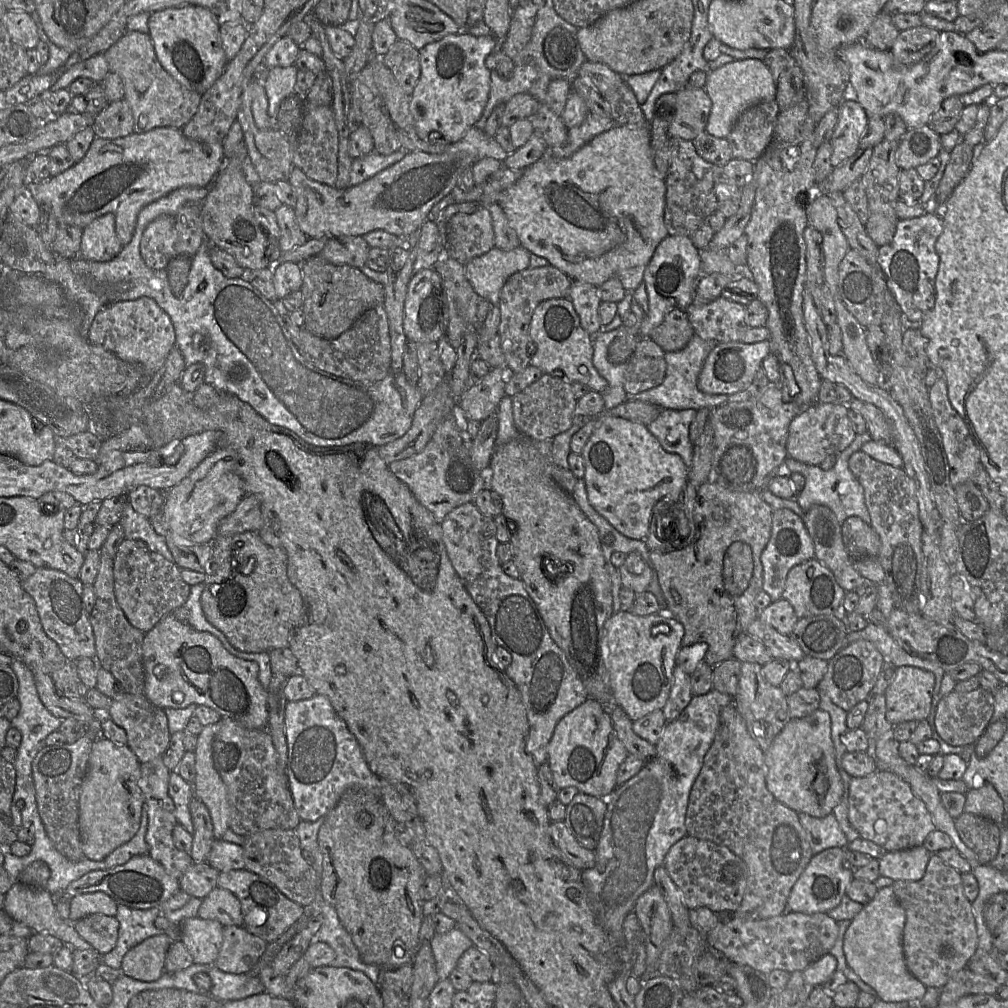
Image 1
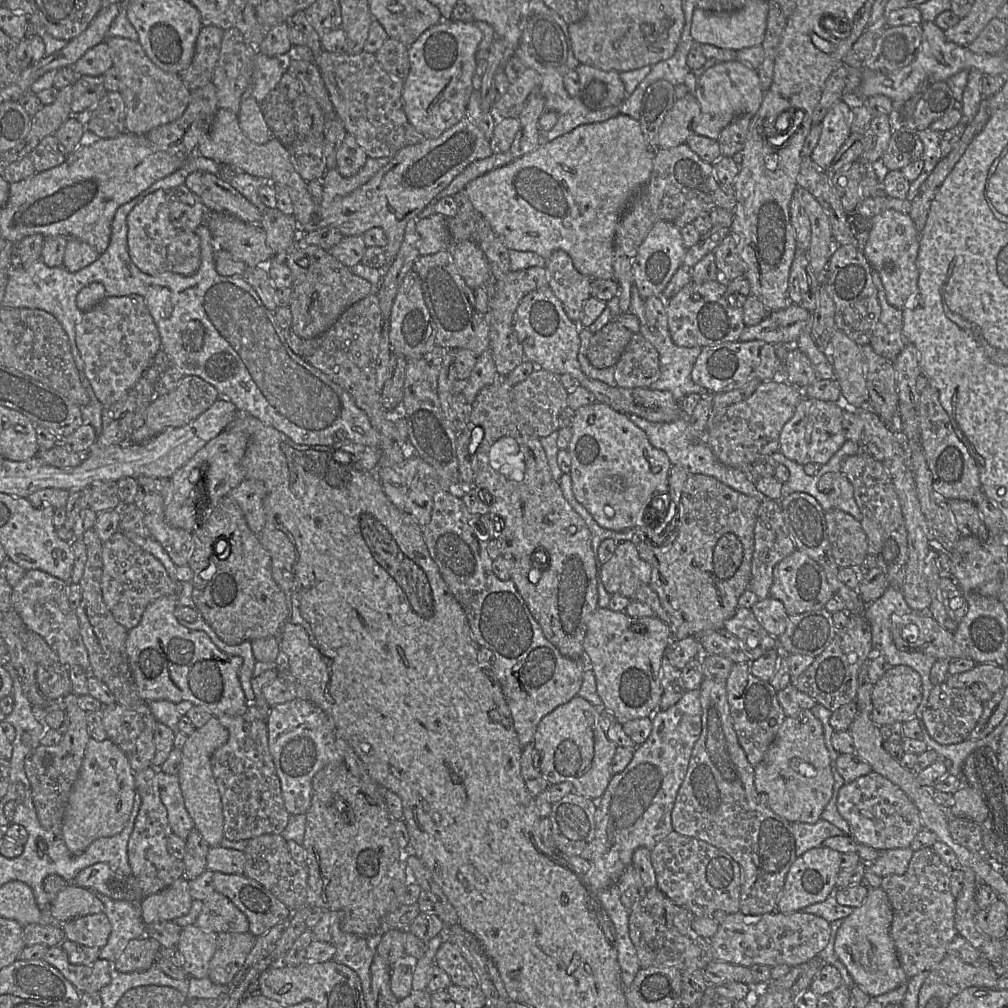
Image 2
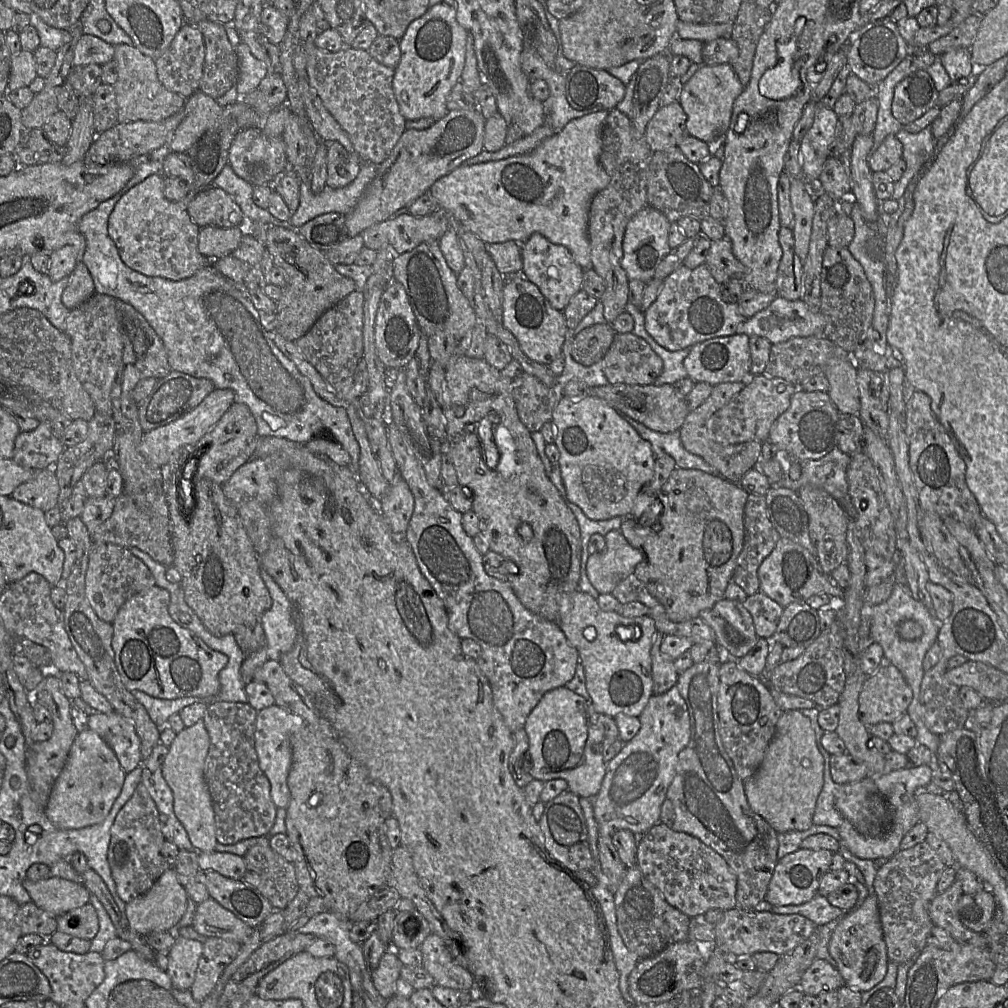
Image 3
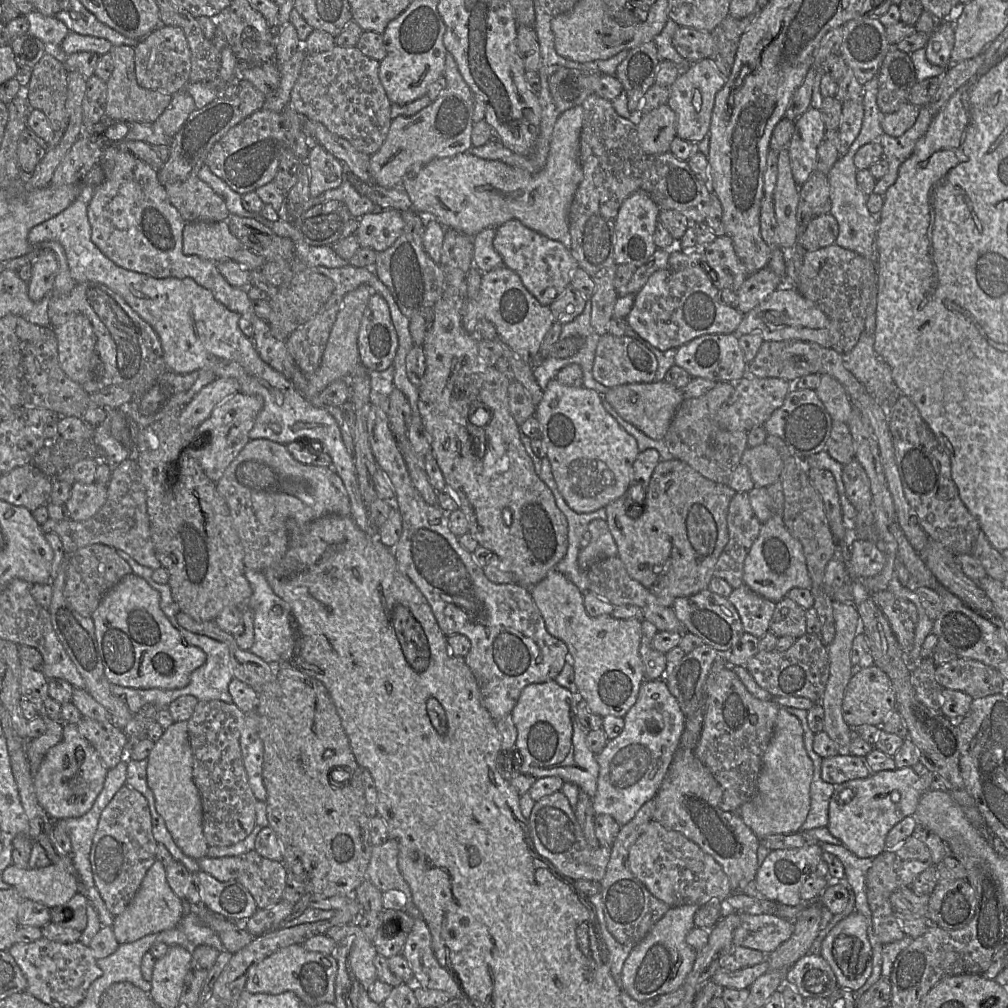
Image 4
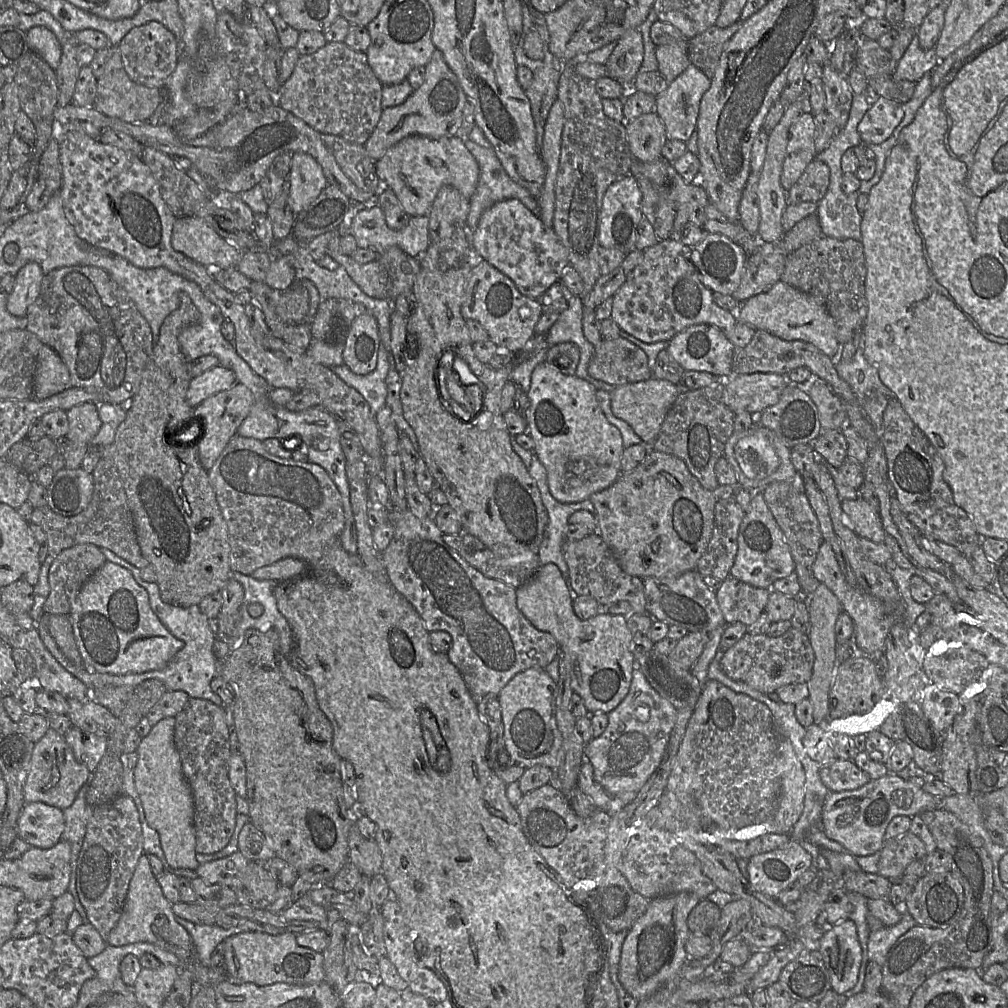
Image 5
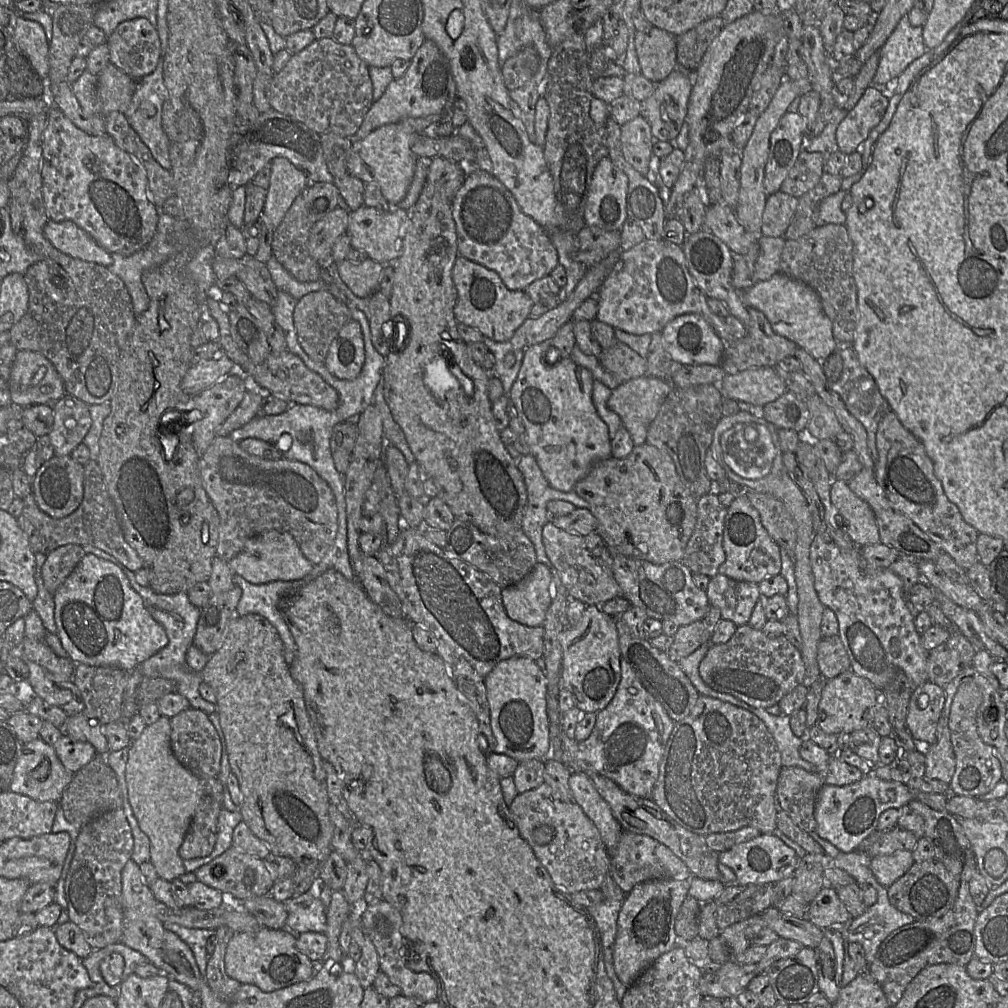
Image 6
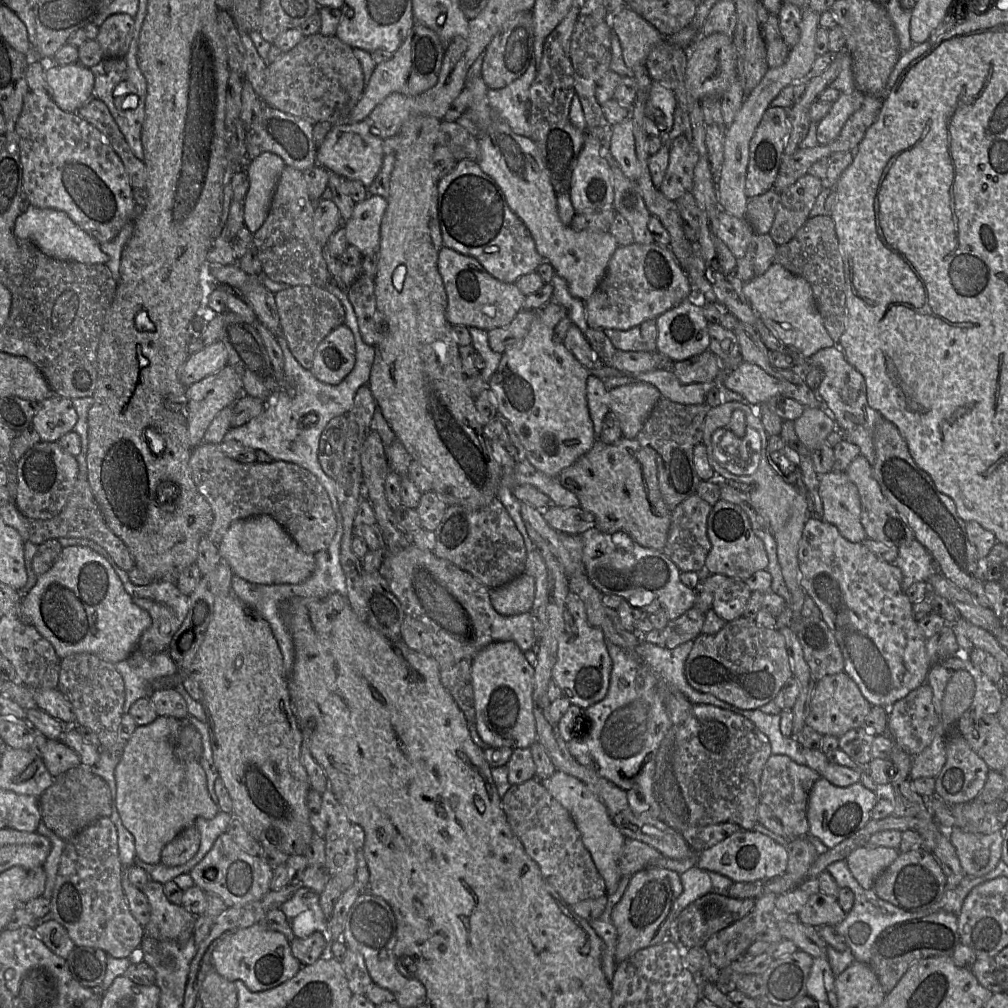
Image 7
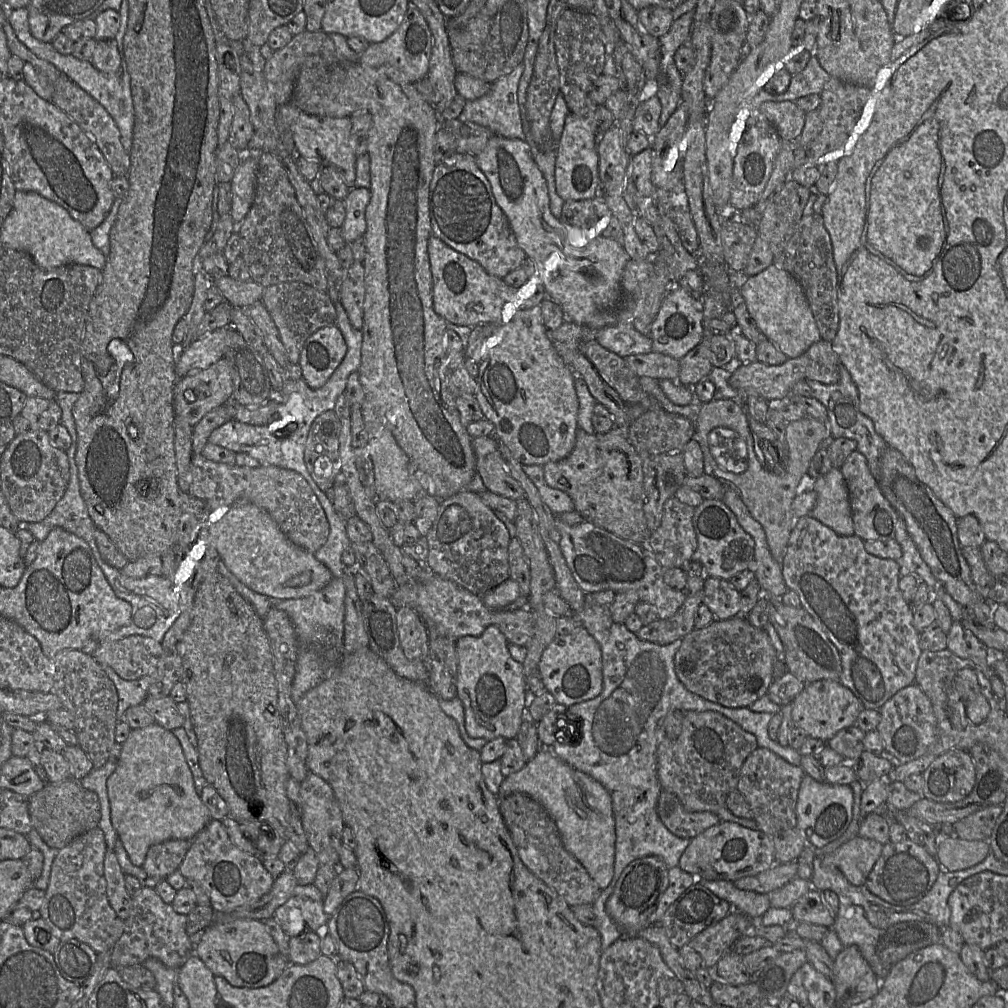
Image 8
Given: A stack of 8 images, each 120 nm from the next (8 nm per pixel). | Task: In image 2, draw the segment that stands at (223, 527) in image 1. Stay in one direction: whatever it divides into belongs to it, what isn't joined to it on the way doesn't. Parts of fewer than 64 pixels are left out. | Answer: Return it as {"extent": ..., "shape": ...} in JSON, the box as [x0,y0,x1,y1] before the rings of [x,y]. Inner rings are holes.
{"extent":[228,478,265,535],"shape":[[[245,478],[228,494],[242,509],[249,528],[256,535],[260,534],[265,524],[265,495],[264,483],[250,478]]]}

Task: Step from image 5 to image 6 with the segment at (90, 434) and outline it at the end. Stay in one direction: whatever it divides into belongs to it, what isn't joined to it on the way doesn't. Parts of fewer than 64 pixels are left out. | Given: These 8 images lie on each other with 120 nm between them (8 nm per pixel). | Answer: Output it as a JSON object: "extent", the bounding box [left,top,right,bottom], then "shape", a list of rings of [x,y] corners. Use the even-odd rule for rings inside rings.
{"extent":[48,394,91,456],"shape":[[[65,394],[52,404],[52,408],[54,424],[48,434],[50,442],[56,455],[71,456],[91,428],[89,405],[73,395]]]}

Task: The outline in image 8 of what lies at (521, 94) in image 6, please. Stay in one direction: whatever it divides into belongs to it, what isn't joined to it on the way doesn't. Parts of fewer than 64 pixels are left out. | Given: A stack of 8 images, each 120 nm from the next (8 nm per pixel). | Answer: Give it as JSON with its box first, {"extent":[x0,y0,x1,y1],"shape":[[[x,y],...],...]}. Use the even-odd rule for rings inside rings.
{"extent":[459,63,525,140],"shape":[[[523,63],[519,64],[510,74],[507,74],[492,83],[490,91],[475,100],[467,101],[464,110],[459,116],[463,122],[473,122],[487,127],[495,134],[506,138],[525,140],[521,113],[518,103],[518,86],[524,72]]]}

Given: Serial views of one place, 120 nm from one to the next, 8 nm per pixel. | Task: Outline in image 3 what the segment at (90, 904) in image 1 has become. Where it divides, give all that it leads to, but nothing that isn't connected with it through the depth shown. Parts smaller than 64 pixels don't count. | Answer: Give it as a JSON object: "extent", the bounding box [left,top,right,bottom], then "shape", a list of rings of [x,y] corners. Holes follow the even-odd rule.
{"extent":[22,877,91,917],"shape":[[[60,877],[39,881],[26,878],[22,886],[36,906],[55,917],[90,903],[91,893],[84,885]]]}

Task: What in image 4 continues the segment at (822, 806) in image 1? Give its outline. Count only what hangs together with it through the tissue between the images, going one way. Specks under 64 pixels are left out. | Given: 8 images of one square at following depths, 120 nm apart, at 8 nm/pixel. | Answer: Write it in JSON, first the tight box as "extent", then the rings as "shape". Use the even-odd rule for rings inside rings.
{"extent":[739,707,813,839],"shape":[[[780,707],[754,793],[739,810],[743,822],[759,839],[768,835],[789,834],[800,830],[810,810],[813,771],[813,762],[805,749],[800,721],[785,708]]]}

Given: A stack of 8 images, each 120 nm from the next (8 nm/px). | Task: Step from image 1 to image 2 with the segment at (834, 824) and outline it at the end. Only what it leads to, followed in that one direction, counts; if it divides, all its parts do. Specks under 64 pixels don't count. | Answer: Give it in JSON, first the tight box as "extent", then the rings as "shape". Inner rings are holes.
{"extent":[791,818,845,856],"shape":[[[822,818],[814,824],[792,822],[791,828],[797,856],[812,848],[823,846],[823,842],[830,837],[845,835],[841,829]]]}

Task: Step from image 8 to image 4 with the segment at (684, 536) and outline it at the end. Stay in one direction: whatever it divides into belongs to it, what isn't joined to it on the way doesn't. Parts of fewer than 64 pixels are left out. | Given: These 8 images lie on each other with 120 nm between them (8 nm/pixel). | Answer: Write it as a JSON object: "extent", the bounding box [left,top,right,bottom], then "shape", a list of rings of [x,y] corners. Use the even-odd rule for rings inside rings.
{"extent":[715,492,762,589],"shape":[[[736,492],[727,514],[728,542],[715,565],[715,577],[725,580],[734,589],[745,585],[744,562],[761,526],[762,522],[751,507],[748,493]]]}

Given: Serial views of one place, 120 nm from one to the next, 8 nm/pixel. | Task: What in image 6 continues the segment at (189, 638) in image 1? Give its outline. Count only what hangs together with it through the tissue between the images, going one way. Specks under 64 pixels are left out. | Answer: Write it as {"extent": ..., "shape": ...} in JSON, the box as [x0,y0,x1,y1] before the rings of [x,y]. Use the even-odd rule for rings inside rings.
{"extent":[52,553,169,671],"shape":[[[86,553],[52,596],[56,634],[66,650],[68,658],[74,663],[115,666],[130,671],[156,654],[169,642],[164,627],[152,617],[145,607],[141,595],[131,586],[125,573],[114,563],[93,553]]]}

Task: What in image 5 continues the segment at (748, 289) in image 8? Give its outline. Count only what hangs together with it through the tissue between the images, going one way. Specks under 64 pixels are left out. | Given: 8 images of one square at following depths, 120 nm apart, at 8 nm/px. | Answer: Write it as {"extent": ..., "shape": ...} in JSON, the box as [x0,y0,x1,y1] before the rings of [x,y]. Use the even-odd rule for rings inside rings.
{"extent":[737,280,840,358],"shape":[[[779,280],[768,291],[739,304],[737,320],[756,330],[765,330],[786,340],[801,340],[813,344],[831,358],[838,352],[840,343],[835,333],[833,318],[823,301],[812,294],[802,292]]]}

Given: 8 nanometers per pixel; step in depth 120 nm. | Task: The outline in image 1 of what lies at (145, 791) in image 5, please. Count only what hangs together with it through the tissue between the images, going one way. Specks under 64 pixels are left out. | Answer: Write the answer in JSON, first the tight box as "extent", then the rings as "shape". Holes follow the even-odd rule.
{"extent":[193,720,230,840],"shape":[[[221,720],[205,726],[197,735],[193,794],[208,808],[215,840],[221,840],[229,828],[230,805],[227,789],[213,762],[213,739],[221,728]]]}

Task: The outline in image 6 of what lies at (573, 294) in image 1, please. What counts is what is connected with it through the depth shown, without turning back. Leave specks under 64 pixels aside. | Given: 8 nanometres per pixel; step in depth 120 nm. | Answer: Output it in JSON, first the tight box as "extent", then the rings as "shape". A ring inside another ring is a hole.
{"extent":[451,169,559,291],"shape":[[[480,169],[470,173],[469,175],[466,175],[463,185],[459,188],[451,200],[451,210],[456,226],[457,247],[459,255],[495,271],[509,290],[524,291],[525,288],[532,282],[549,276],[552,270],[559,265],[558,252],[551,240],[549,232],[540,226],[534,219],[522,212],[512,193],[497,178],[495,178],[490,173],[490,171]]]}

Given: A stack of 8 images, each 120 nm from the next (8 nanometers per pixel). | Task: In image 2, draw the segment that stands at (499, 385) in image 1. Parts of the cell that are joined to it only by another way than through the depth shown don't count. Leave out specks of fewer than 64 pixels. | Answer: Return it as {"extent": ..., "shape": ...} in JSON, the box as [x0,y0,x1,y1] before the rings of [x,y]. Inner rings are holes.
{"extent":[460,350,498,405],"shape":[[[490,350],[477,357],[477,361],[469,378],[463,382],[463,390],[460,392],[465,401],[472,405],[478,393],[486,386],[495,382],[498,376],[494,359]]]}

